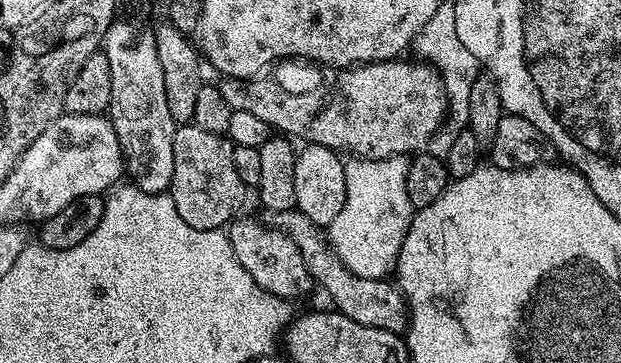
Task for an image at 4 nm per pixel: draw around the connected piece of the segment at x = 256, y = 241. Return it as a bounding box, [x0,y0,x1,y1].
[227,217,315,301]

